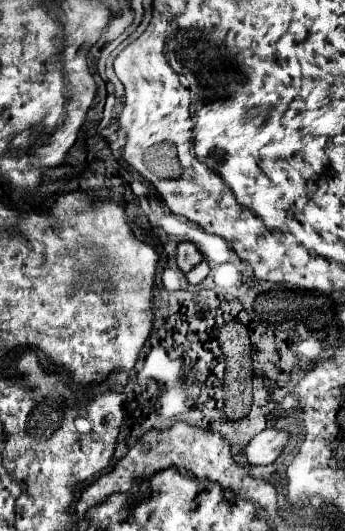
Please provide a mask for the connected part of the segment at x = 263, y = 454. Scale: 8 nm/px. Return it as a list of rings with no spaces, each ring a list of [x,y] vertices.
[[[275,428],[263,430],[245,448],[249,464],[259,466],[259,464],[275,462],[277,456],[281,454],[281,450],[287,446],[289,438],[291,438],[291,434],[287,430],[275,430]]]

